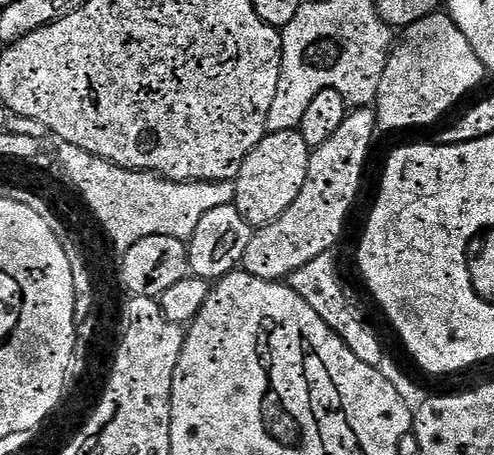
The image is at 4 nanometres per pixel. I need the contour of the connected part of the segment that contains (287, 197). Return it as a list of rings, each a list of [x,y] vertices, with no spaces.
[[[291,129],[290,131],[278,131],[277,133],[268,133],[250,151],[250,155],[242,163],[240,173],[236,176],[236,200],[234,202],[237,209],[242,211],[242,215],[253,227],[269,225],[274,223],[290,207],[290,203],[301,200],[300,192],[305,183],[308,182],[308,172],[312,162],[313,150],[308,148],[306,139],[299,131]]]

